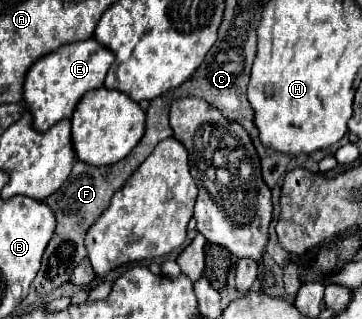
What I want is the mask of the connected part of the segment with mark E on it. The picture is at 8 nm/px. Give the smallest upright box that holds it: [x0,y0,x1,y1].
[23,39,115,131]

